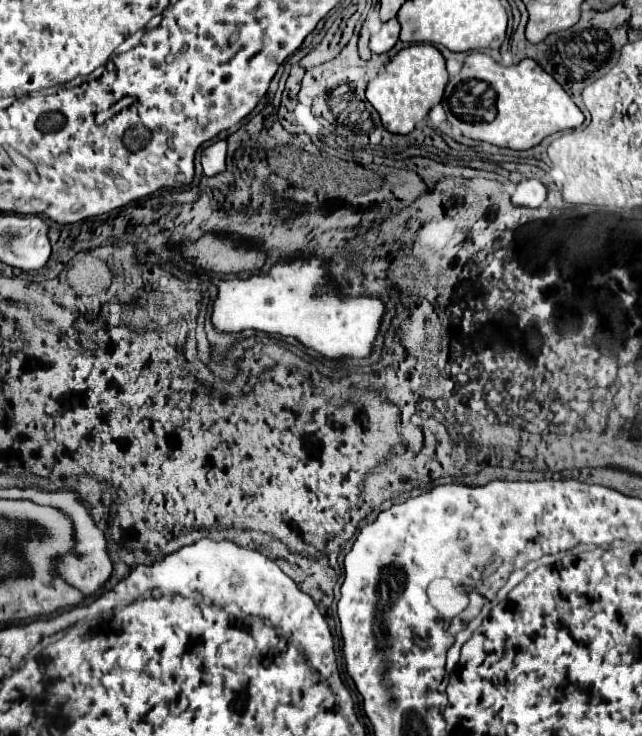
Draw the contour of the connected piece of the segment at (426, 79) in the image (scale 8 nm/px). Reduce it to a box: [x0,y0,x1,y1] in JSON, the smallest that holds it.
[367,44,449,134]

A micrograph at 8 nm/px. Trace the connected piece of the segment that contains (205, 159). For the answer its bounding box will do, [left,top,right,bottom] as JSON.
[201,140,227,176]

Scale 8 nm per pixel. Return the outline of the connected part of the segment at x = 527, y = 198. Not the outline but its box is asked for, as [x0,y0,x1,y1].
[511,180,547,208]

